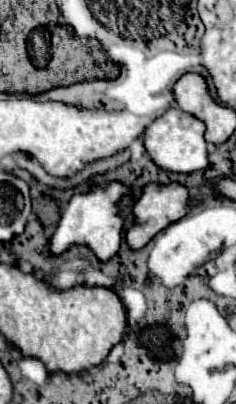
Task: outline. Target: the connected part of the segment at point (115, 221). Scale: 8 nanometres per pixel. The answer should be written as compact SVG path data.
M110 182L106 186L96 186L88 194L76 194L68 202L58 228L54 236L50 238L50 254L60 256L70 246L86 246L90 248L100 262L108 262L120 248L122 242L122 218L118 216L118 202L124 194L132 194L130 188L126 188L120 182Z

